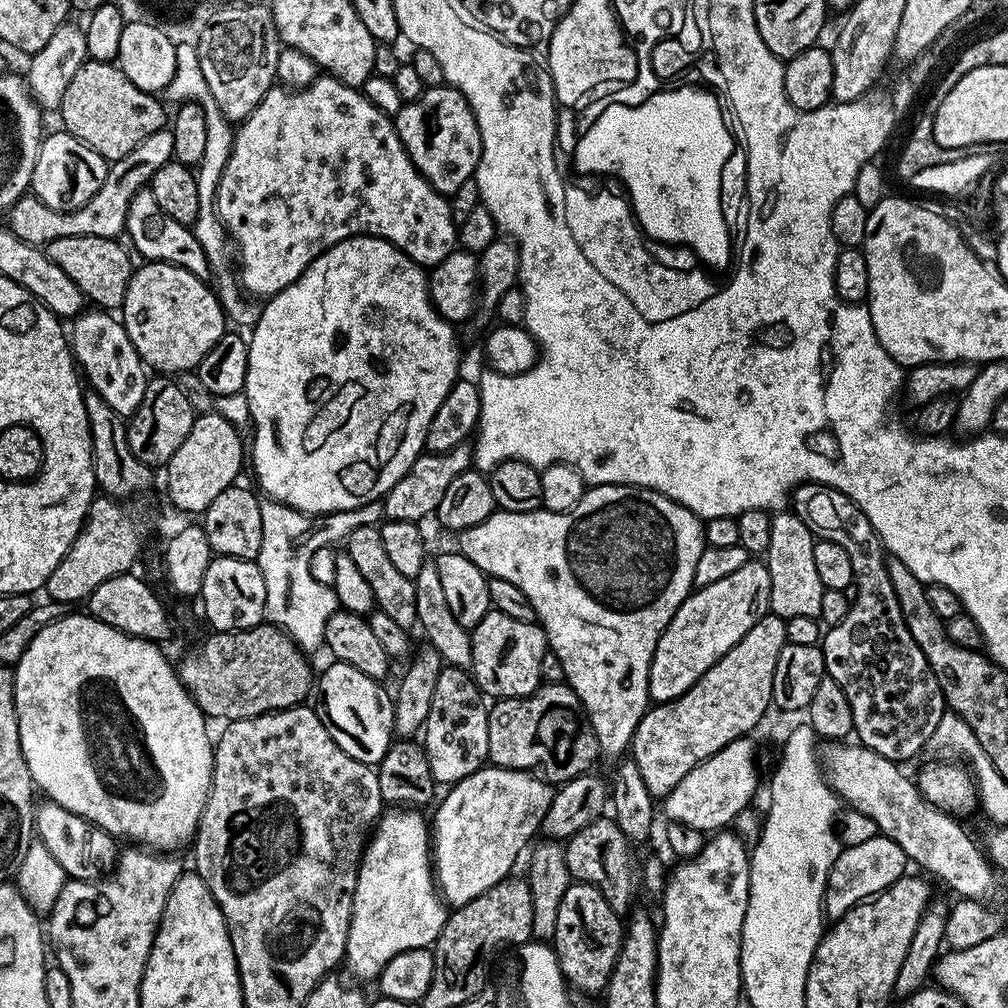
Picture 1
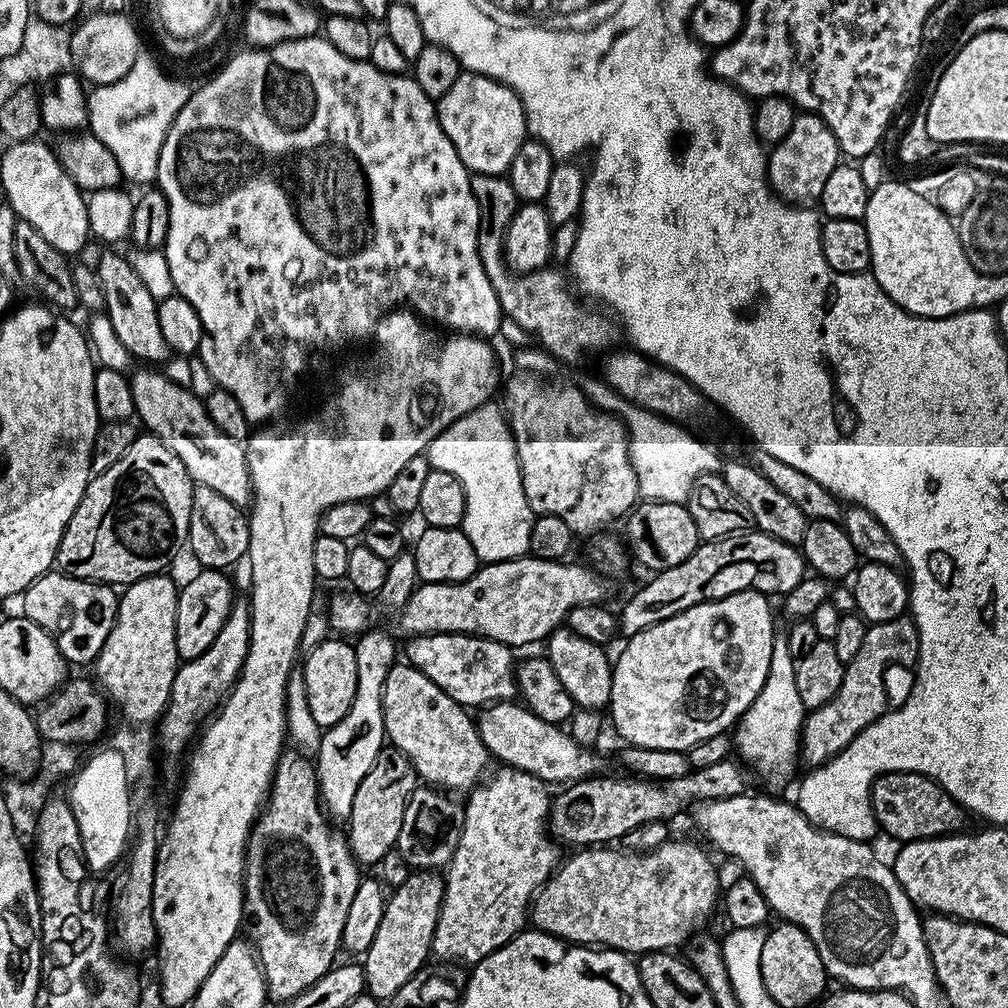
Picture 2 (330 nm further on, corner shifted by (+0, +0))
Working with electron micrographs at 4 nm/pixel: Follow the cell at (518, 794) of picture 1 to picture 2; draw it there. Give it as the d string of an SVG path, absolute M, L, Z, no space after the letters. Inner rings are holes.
M432 870L413 871L409 879L387 897L378 934L374 934L374 942L370 942L368 951L362 956L366 990L377 1001L391 1000L395 992L402 990L402 986L406 986L406 982L417 975L416 971L430 960L443 901L444 881Z

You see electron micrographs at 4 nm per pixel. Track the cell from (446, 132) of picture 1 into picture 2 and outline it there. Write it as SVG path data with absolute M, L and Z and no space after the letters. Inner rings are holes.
M461 71L458 82L436 104L436 116L446 138L458 150L458 158L472 174L505 175L518 146L528 136L528 120L515 90L477 72Z

